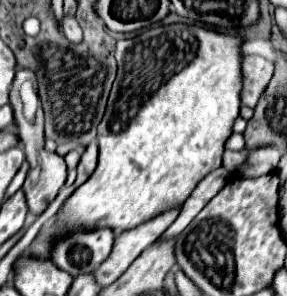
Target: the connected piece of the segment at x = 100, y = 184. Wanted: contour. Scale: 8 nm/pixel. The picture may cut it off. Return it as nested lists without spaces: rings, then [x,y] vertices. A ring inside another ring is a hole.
[[[190,23],[150,27],[138,37],[118,41],[118,75],[110,91],[106,113],[98,125],[98,167],[92,177],[64,203],[54,225],[38,233],[28,253],[48,259],[52,239],[56,239],[56,235],[64,235],[64,231],[94,225],[112,227],[120,233],[128,227],[138,227],[144,219],[152,219],[152,215],[158,215],[164,207],[184,203],[196,183],[222,165],[224,143],[232,135],[232,125],[242,107],[242,45],[244,37],[240,35],[218,33]]]

